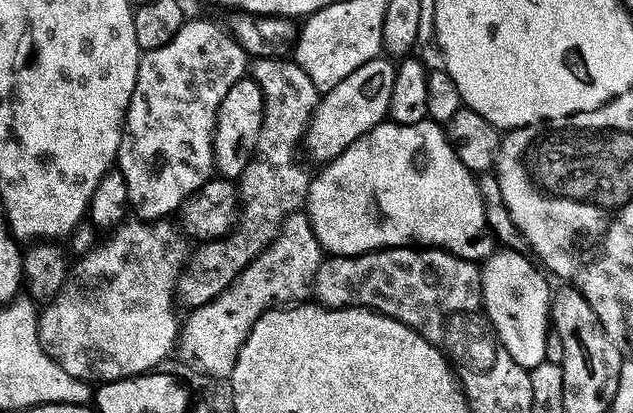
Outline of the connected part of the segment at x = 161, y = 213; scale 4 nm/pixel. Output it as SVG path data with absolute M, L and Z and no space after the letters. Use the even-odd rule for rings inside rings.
M195 19L187 21L183 28L176 33L168 44L161 45L160 48L146 52L140 58L139 72L137 73L137 89L133 93L133 101L127 110L127 125L123 129L123 140L121 141L121 149L119 150L119 162L117 169L125 177L125 181L129 185L129 207L133 212L136 211L138 218L143 221L163 221L171 214L178 212L188 199L192 199L202 187L206 187L216 174L215 170L215 130L217 129L217 113L221 109L221 101L225 101L229 89L233 89L233 85L237 85L237 81L241 81L249 71L249 56L245 49L241 49L241 45L235 40L234 35L226 26L218 27L215 23L210 23L207 19Z

